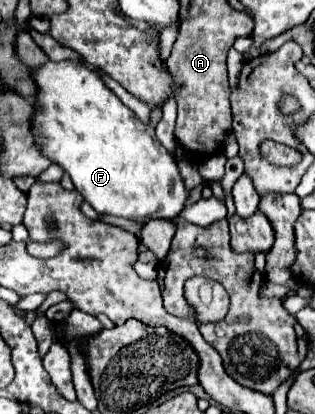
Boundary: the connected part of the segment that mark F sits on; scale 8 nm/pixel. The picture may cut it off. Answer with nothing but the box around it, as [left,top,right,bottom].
[34,60,190,224]

